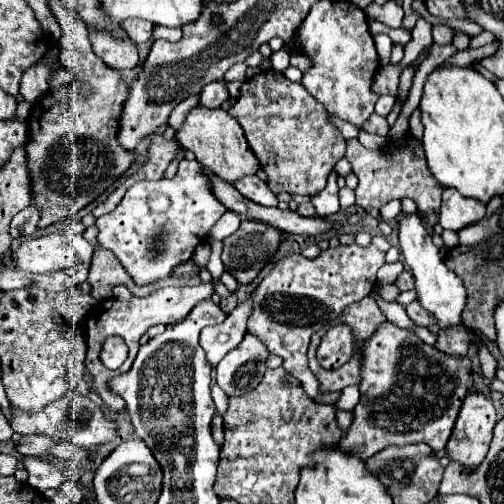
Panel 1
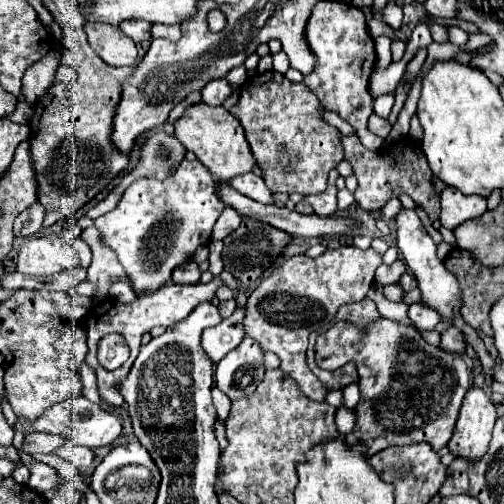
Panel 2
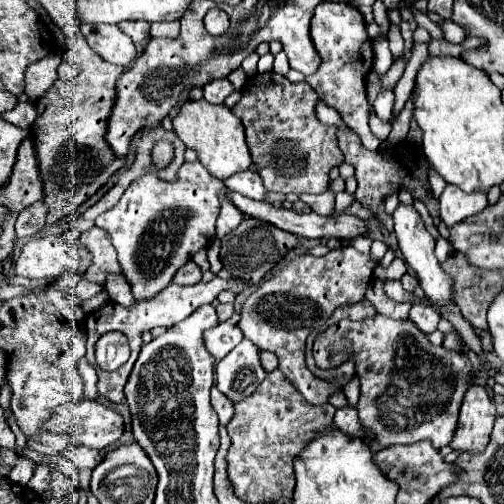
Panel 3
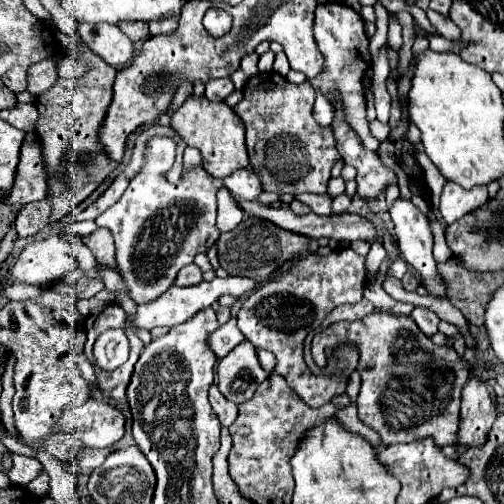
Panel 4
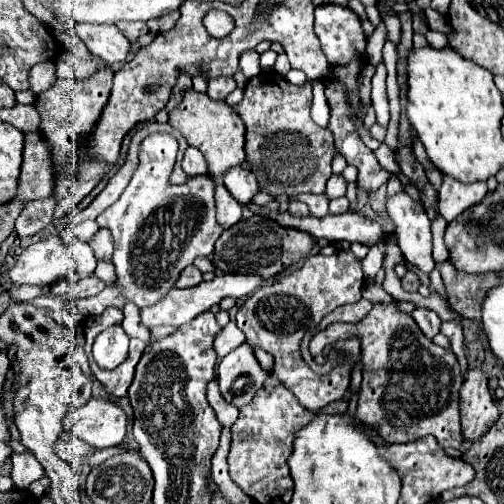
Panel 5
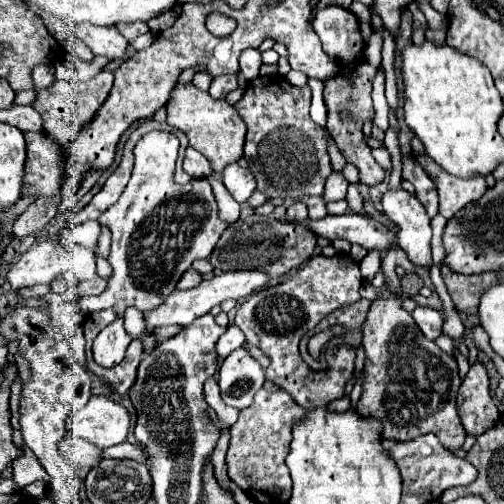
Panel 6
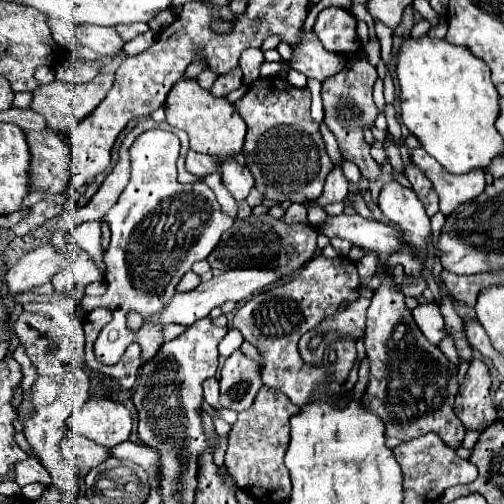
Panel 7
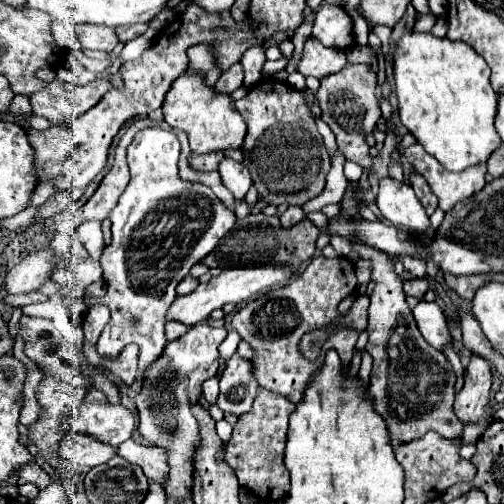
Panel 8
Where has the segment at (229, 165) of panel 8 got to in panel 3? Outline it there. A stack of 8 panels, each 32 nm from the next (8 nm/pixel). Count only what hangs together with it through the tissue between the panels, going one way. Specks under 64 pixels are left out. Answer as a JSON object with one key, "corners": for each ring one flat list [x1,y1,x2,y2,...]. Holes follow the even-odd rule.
{"corners":[[246,170,246,172,238,172,234,176,230,176,228,180,224,180,224,184,228,184,230,190,248,196,252,200,266,200,268,190,264,188,260,176,254,170]]}

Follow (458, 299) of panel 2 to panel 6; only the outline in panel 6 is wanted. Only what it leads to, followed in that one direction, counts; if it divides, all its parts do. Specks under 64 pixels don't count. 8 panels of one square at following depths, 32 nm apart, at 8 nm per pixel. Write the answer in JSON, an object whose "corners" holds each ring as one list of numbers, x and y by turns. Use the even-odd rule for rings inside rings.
{"corners":[[404,188,388,190,382,198,384,214,396,226,396,242,406,252,408,260,420,268,432,268,430,256,430,218,416,196]]}

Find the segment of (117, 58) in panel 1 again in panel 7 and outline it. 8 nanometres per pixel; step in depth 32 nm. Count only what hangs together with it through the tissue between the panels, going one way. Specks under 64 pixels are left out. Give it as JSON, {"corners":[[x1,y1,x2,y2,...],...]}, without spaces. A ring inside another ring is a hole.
{"corners":[[82,24,82,26,74,28,74,34,84,46,92,48,100,56,118,56,124,48,124,40,116,32,116,28]]}

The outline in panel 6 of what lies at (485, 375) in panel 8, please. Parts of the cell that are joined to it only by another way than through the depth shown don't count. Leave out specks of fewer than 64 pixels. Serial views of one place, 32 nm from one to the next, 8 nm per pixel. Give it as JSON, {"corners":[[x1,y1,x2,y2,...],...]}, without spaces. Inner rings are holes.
{"corners":[[474,364,468,370,458,394,458,414,468,436,480,436,500,418,500,410,492,402,488,386,490,380,484,366]]}

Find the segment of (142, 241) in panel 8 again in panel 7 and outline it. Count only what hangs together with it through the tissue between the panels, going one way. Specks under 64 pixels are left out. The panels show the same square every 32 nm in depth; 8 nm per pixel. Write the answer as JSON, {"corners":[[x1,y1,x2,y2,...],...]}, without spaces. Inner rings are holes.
{"corners":[[156,128,146,132,144,142,146,144,134,148,134,152,130,148,132,178,116,206,112,206,110,212,106,212,102,218,112,230,112,242,104,254,104,262,108,266,108,290,104,296,82,300,82,310,104,306,114,312,114,320,100,332,94,344,96,360,108,366,116,364,122,358,126,346,132,342,142,346,144,360,158,352,164,342,160,332,162,326,152,324,150,318,168,304,180,278,192,268,196,260,204,260,212,248,216,248,222,232,228,230,234,222,220,212,216,196,208,184,180,184,176,180,176,158,180,150,176,134],[128,310,136,310,144,318,144,326,138,332,130,332,126,328]]}

